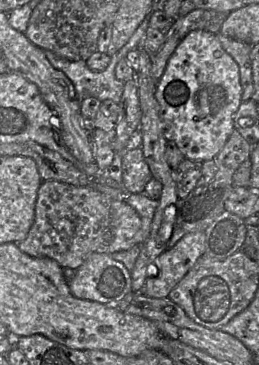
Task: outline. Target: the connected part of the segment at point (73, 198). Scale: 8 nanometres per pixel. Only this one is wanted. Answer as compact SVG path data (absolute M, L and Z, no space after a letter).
M44 181L38 190L35 217L25 240L18 248L34 258L50 258L63 268L78 269L93 253L109 253L113 239L112 200L92 186L77 187L57 181Z

